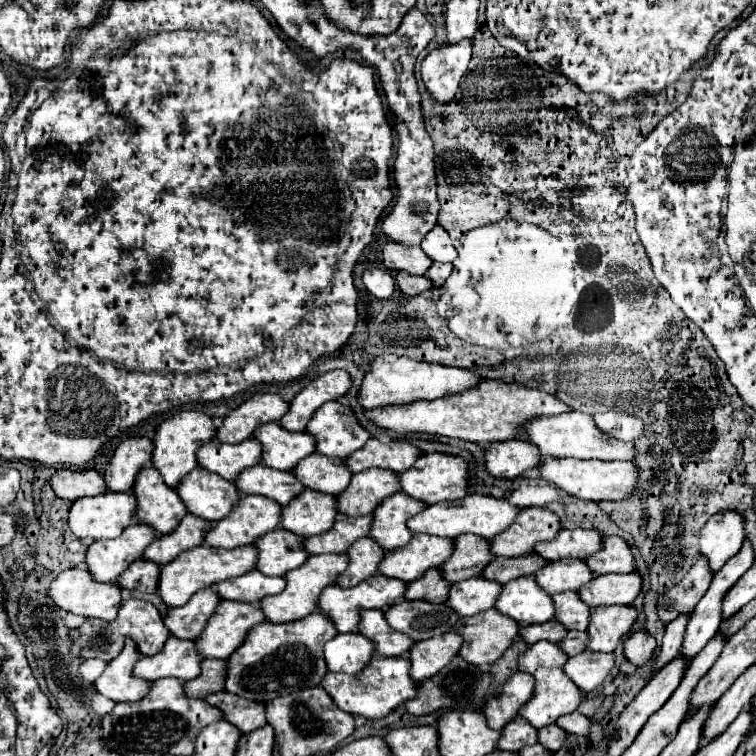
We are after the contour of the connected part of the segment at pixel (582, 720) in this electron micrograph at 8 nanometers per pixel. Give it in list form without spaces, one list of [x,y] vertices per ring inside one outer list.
[[[572,711],[572,713],[564,715],[564,717],[560,717],[560,719],[556,721],[556,725],[558,725],[560,729],[564,729],[566,733],[586,735],[588,729],[590,729],[590,719],[584,717],[580,711]]]

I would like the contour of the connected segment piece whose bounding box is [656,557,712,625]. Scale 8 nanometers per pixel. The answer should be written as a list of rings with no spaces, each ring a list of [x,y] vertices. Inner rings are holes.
[[[704,557],[692,565],[692,569],[684,575],[684,579],[672,587],[668,587],[656,603],[658,617],[664,625],[674,621],[682,613],[692,613],[696,603],[704,597],[708,585],[712,581],[712,573],[708,573],[708,565],[704,565]]]

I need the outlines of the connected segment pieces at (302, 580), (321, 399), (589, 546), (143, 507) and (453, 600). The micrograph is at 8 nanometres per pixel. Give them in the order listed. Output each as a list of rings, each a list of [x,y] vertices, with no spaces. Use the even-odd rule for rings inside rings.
[[[310,555],[304,565],[292,569],[290,573],[284,575],[286,579],[286,589],[278,595],[270,595],[270,597],[264,597],[260,601],[260,609],[266,617],[266,621],[272,621],[272,623],[286,623],[286,621],[296,621],[296,619],[302,619],[306,615],[310,615],[312,611],[316,611],[316,601],[318,601],[318,595],[322,593],[322,589],[326,585],[332,585],[334,579],[348,567],[348,557],[344,555]]]
[[[328,371],[310,381],[288,405],[286,415],[278,421],[288,431],[304,431],[312,413],[326,401],[344,397],[352,379],[346,371]]]
[[[580,527],[574,529],[562,529],[552,541],[536,543],[534,553],[544,557],[546,561],[560,561],[560,559],[586,559],[596,549],[600,549],[602,533],[584,531]]]
[[[150,465],[140,469],[132,491],[136,497],[138,521],[154,527],[160,535],[170,533],[172,527],[178,525],[180,517],[188,513],[174,489],[164,485],[160,473]]]
[[[472,577],[466,581],[458,581],[450,587],[448,593],[448,605],[458,615],[476,615],[480,611],[492,609],[496,603],[496,597],[500,595],[502,585],[496,585],[494,581],[488,581],[484,577]]]

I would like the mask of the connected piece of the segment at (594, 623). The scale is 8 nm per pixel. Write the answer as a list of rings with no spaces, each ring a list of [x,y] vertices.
[[[598,605],[590,611],[588,649],[614,651],[624,635],[630,633],[636,621],[636,609],[630,605]]]

